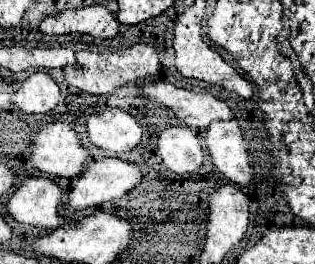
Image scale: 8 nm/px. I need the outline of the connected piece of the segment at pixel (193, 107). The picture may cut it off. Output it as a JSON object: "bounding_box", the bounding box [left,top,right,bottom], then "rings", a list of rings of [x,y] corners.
{"bounding_box":[141,81,235,131],"rings":[[[167,81],[147,83],[141,87],[141,91],[153,103],[173,109],[175,115],[195,131],[205,131],[213,121],[235,119],[235,113],[223,99],[213,95],[197,95],[187,89],[179,89]]]}

